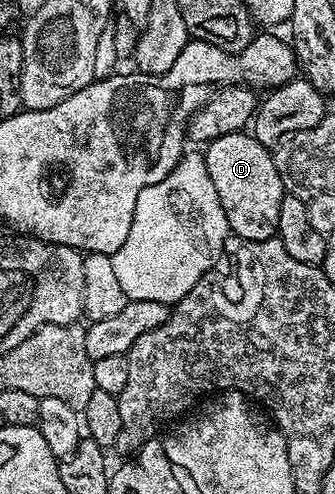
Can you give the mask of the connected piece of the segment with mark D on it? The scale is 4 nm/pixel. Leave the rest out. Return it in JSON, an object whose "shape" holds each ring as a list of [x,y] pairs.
{"shape":[[[246,131],[225,134],[212,140],[205,148],[205,159],[209,178],[213,182],[213,190],[217,190],[217,198],[221,198],[221,210],[225,210],[227,227],[232,233],[236,232],[239,240],[270,240],[279,231],[279,215],[281,202],[284,198],[281,174],[277,174],[277,166],[272,149],[261,146],[254,135]]]}

